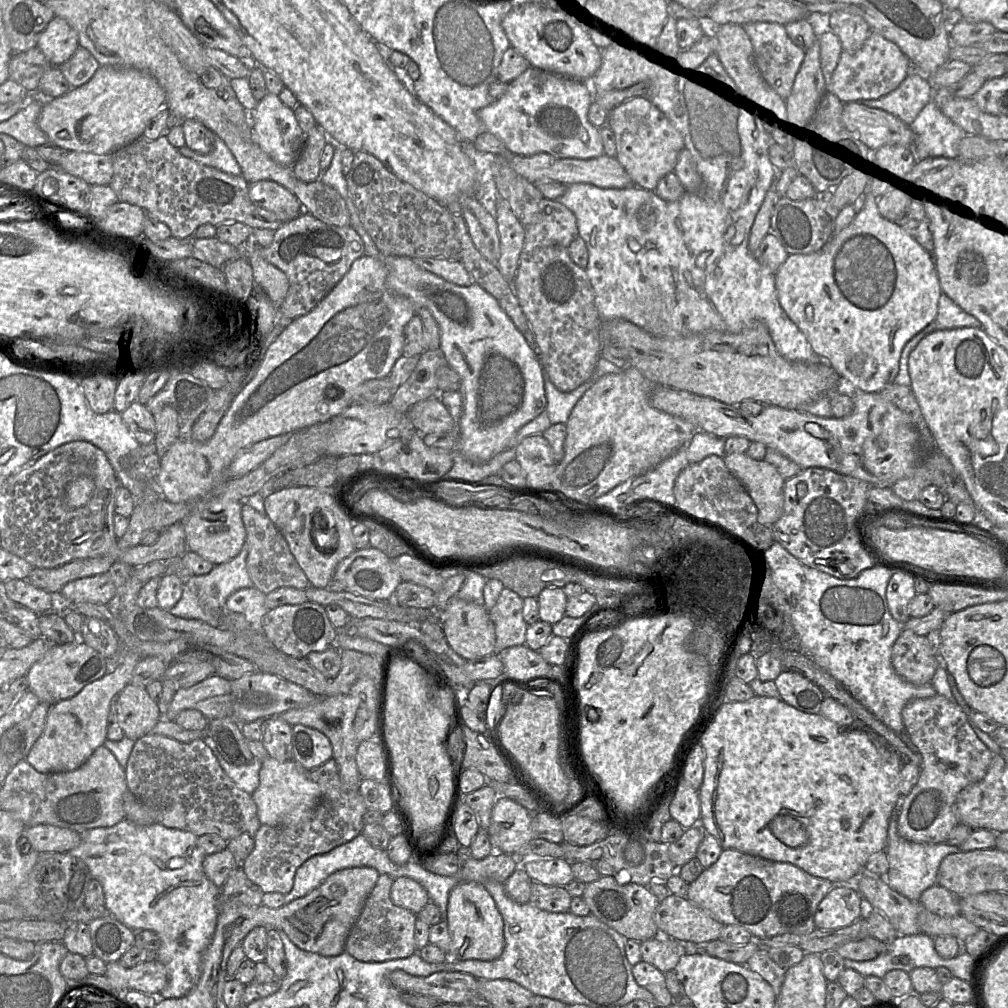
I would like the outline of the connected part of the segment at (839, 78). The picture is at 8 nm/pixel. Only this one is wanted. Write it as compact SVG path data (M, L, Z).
M871 31L863 46L854 53L842 51L836 69L831 77L828 92L835 94L842 102L878 99L895 90L912 69L909 58L893 42Z

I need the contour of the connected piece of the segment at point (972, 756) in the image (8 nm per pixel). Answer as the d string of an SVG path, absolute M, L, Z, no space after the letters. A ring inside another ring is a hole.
M942 695L910 701L902 710L902 718L911 743L922 756L922 765L917 783L902 801L898 833L912 842L945 843L951 830L959 824L956 814L958 794L965 787L980 781L985 776L994 753L976 735L968 719L968 713Z

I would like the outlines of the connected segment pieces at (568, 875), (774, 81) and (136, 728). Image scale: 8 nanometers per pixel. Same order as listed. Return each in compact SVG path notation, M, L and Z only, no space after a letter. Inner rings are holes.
M565 858L528 860L520 864L528 876L546 886L565 887L574 880L571 863Z
M756 21L742 26L752 43L754 61L762 77L777 93L788 99L806 51L789 38L782 24Z
M128 684L116 696L118 723L124 735L134 741L151 733L162 719L159 705L148 694L146 687Z

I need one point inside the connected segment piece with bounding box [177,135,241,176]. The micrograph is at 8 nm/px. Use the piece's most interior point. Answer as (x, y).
(221, 158)

